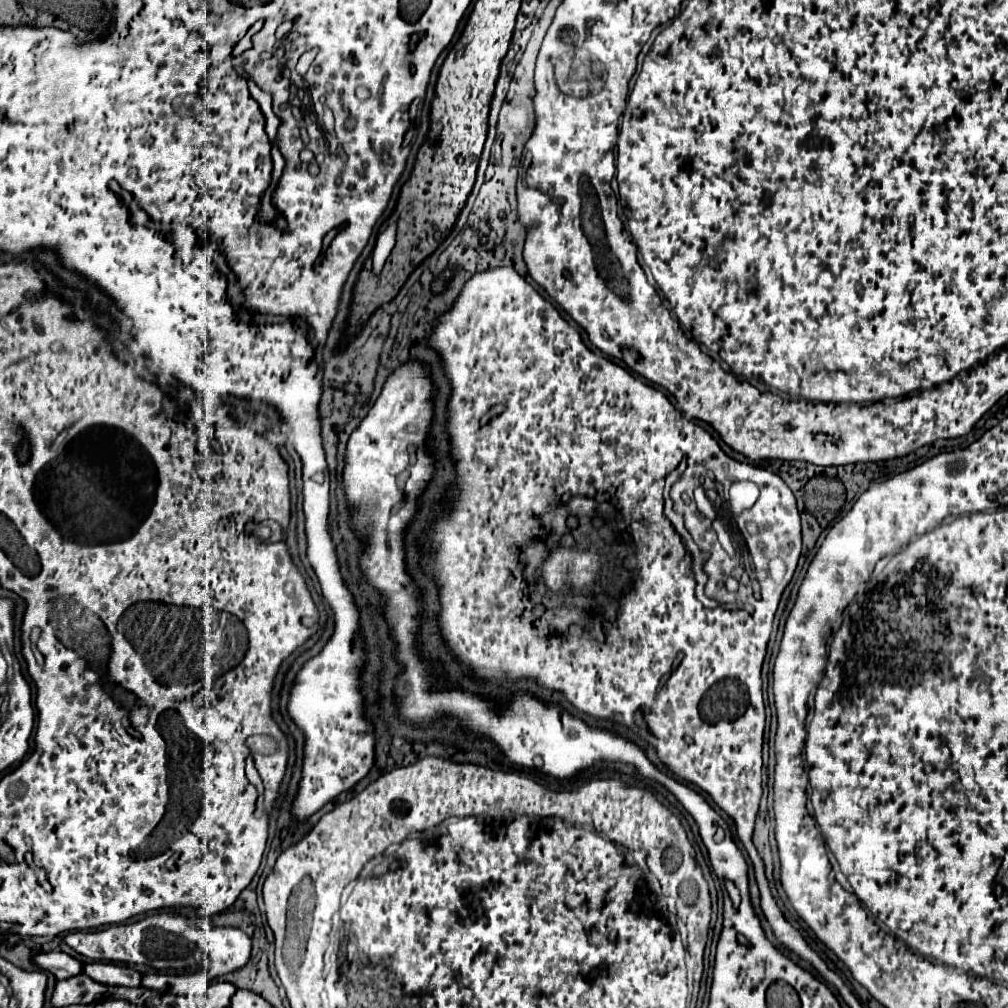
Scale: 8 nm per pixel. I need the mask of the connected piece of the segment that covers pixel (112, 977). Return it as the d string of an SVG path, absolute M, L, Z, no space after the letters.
M90 962L84 966L84 974L88 974L94 982L106 984L106 986L140 986L142 976L122 964L112 964L112 962Z

